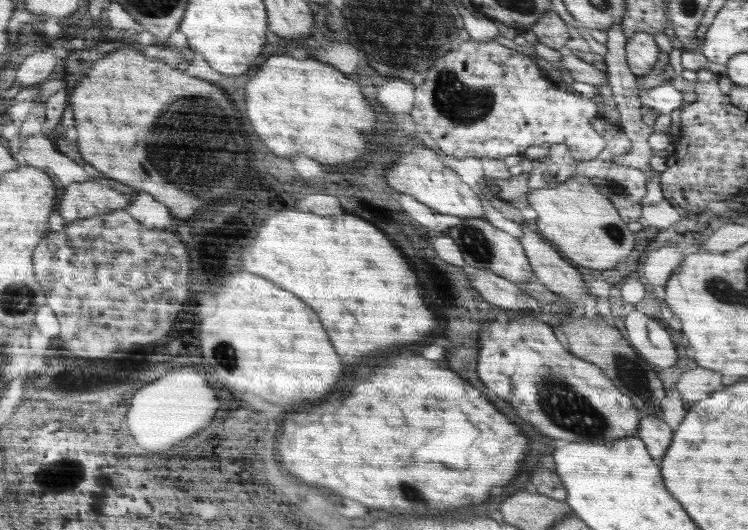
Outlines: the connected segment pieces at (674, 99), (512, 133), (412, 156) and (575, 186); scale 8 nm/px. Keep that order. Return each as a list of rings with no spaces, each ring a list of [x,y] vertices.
[[[672,82],[664,83],[664,85],[649,90],[644,90],[640,87],[636,88],[636,90],[638,90],[642,106],[648,106],[651,109],[651,113],[655,115],[670,115],[671,112],[685,104],[682,92],[676,90]]]
[[[466,38],[460,48],[452,49],[436,58],[434,66],[426,72],[426,80],[414,92],[414,106],[410,112],[415,124],[420,124],[440,150],[457,159],[484,156],[504,159],[510,155],[523,155],[529,146],[567,144],[577,161],[595,159],[606,146],[604,137],[590,128],[590,120],[596,116],[596,104],[591,98],[576,91],[568,92],[546,80],[538,72],[538,66],[526,54],[500,45],[496,40],[478,42]]]
[[[418,142],[412,144],[412,152],[404,154],[396,166],[386,170],[386,180],[388,184],[404,194],[410,194],[418,202],[424,202],[430,208],[436,208],[440,214],[452,214],[452,216],[462,216],[462,218],[484,218],[485,208],[480,202],[481,196],[474,194],[465,182],[458,178],[458,173],[450,167],[445,167],[438,155],[428,147],[424,148]]]
[[[574,175],[554,188],[534,190],[528,193],[527,200],[538,216],[532,226],[544,239],[553,244],[566,260],[577,267],[610,270],[618,264],[618,258],[620,258],[620,262],[624,262],[636,244],[634,234],[628,230],[626,221],[620,216],[615,205],[592,184],[587,176]]]

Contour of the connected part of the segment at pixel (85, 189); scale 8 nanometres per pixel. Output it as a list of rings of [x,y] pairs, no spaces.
[[[75,182],[61,190],[58,212],[67,223],[83,218],[108,214],[114,210],[122,211],[128,207],[129,200],[122,192],[104,188],[100,182]]]

